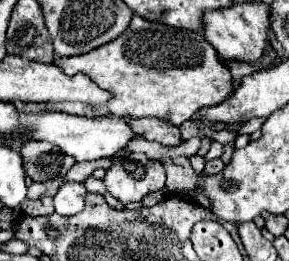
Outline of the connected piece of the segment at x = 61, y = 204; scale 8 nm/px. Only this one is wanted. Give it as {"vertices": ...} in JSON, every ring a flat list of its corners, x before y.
{"vertices":[[64,183,54,195,54,211,58,215,76,215,84,209,86,189,82,183]]}

